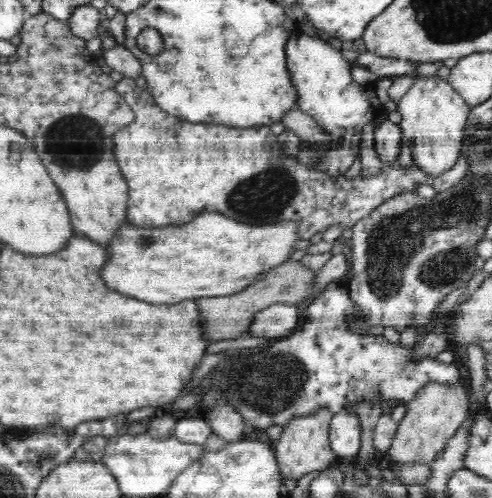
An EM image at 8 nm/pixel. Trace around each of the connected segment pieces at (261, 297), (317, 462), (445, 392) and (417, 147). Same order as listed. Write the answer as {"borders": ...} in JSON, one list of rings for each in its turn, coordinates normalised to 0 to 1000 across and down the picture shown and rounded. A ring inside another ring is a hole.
{"borders":[[[[587,524],[567,530],[555,542],[533,550],[520,566],[504,574],[500,582],[472,590],[472,594],[443,594],[443,598],[407,598],[398,602],[411,643],[415,643],[415,663],[427,683],[467,683],[484,681],[500,671],[514,651],[522,627],[537,622],[543,614],[557,610],[608,612],[618,604],[630,604],[640,590],[636,576],[644,558],[644,546],[622,534],[612,534],[608,524]]],[[[661,819],[622,829],[610,839],[593,839],[575,859],[569,880],[559,888],[559,914],[567,946],[577,964],[606,968],[614,956],[671,938],[687,926],[669,886],[671,849],[679,829]]],[[[870,767],[848,787],[848,795],[825,807],[825,827],[811,845],[805,876],[787,904],[799,934],[872,932],[902,904],[911,884],[927,871],[933,855],[947,847],[955,815],[955,787],[939,767]]],[[[839,147],[841,165],[829,179],[825,189],[819,189],[813,199],[807,219],[817,231],[817,241],[811,245],[811,255],[817,259],[819,277],[831,287],[837,321],[846,325],[846,333],[854,341],[866,341],[868,349],[902,349],[907,341],[923,333],[923,325],[935,313],[935,297],[939,277],[943,277],[945,259],[953,239],[957,213],[947,209],[947,203],[911,169],[907,159],[894,155],[852,155]]]]}

